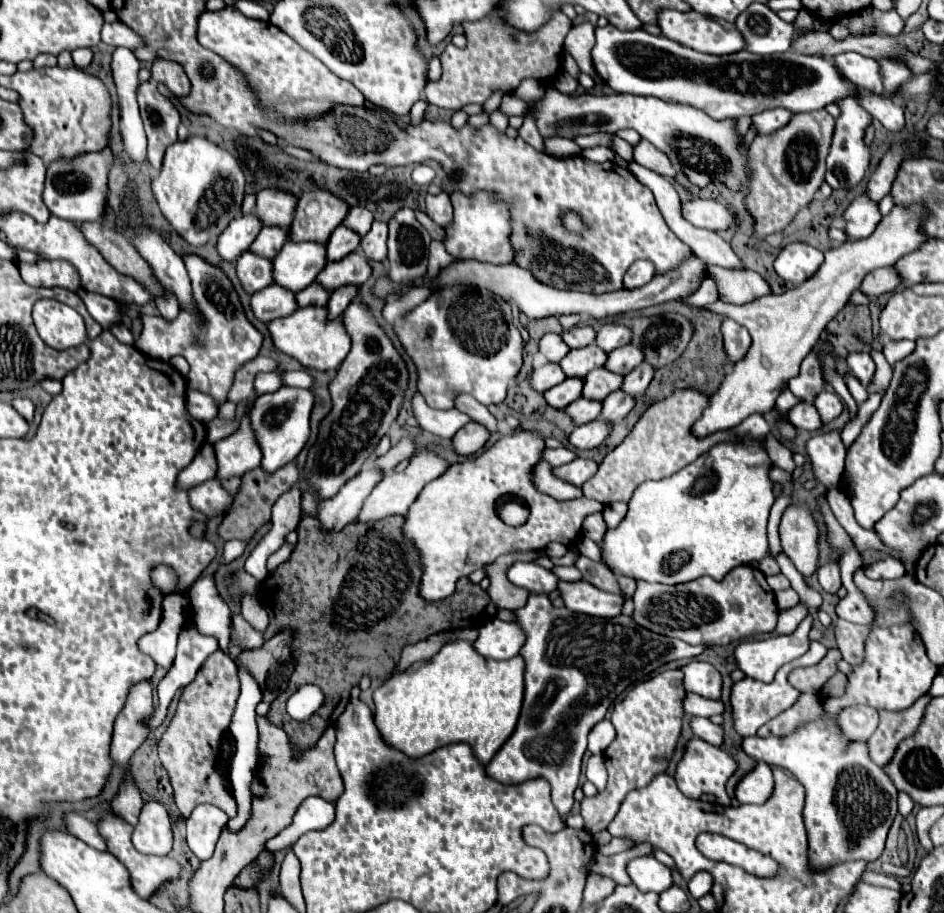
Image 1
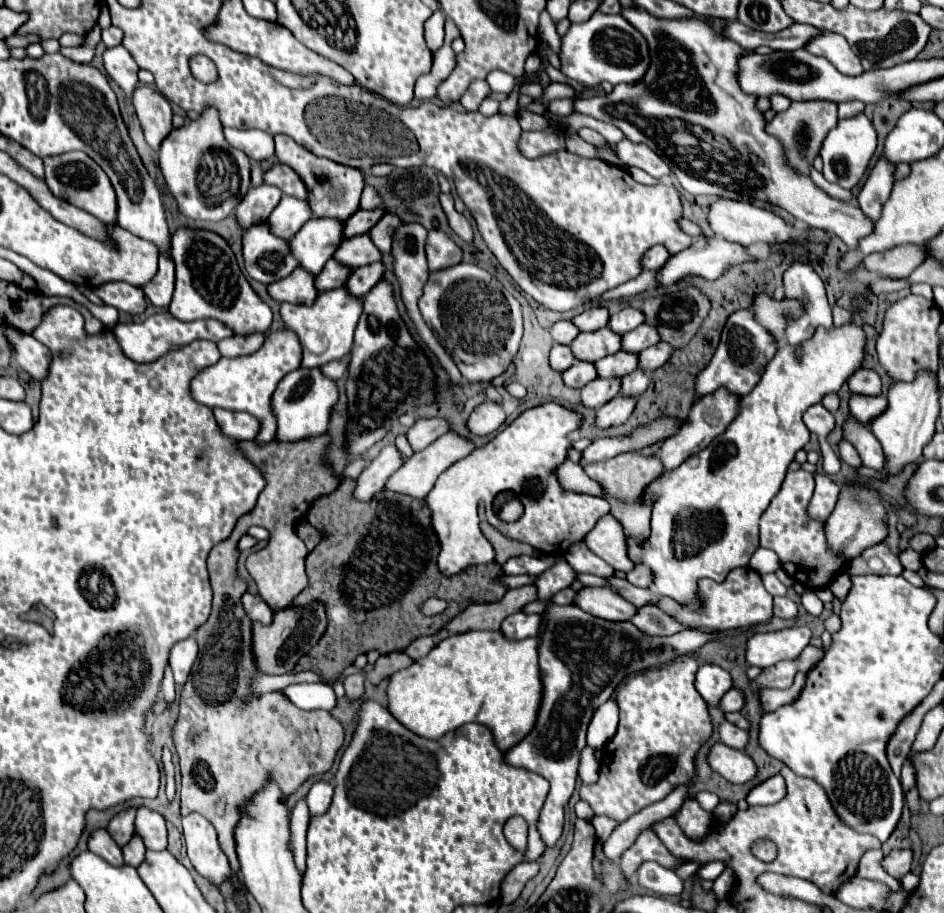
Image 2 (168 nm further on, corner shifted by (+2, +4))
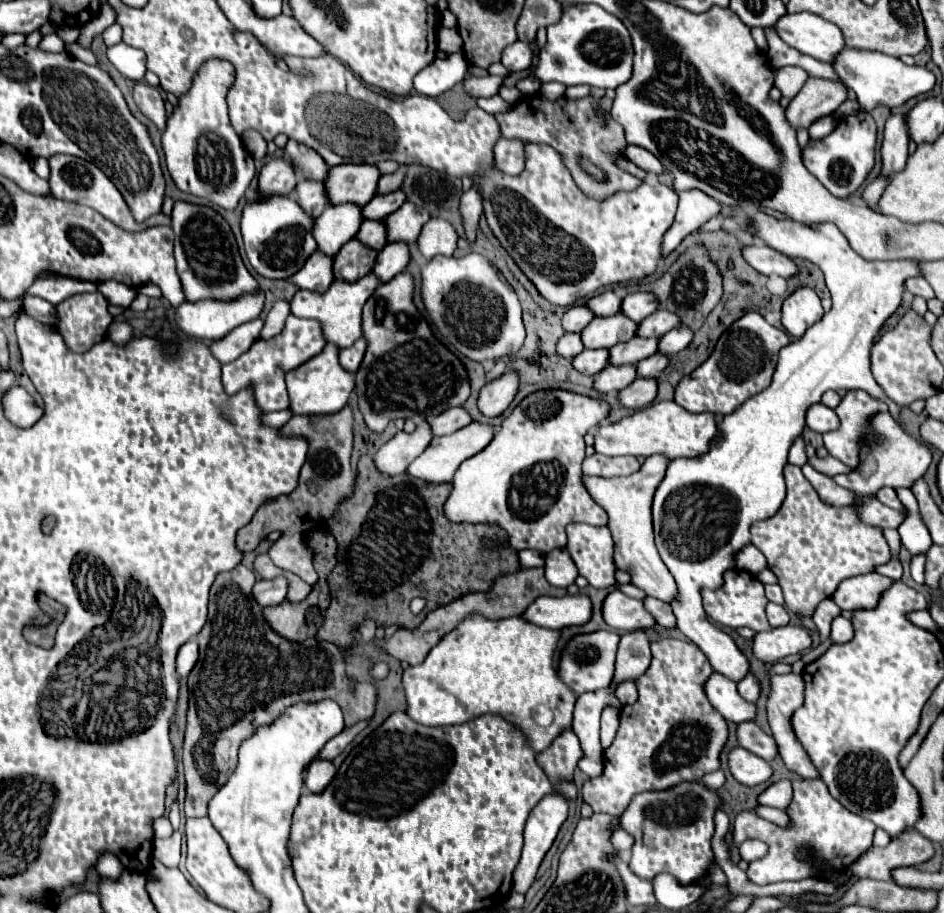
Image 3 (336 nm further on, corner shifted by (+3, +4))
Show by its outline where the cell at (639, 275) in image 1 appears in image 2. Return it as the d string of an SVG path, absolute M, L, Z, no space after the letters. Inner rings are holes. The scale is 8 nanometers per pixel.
M658 244L658 246L652 246L652 248L644 254L642 264L644 264L646 270L650 270L650 268L660 268L660 266L666 264L668 258L670 258L670 252L666 250L666 246Z

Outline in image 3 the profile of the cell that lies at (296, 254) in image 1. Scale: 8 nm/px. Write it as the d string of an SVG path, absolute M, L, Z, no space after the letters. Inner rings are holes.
M355 204L327 206L313 228L317 250L325 256L335 256L339 248L355 236L361 222L361 208Z

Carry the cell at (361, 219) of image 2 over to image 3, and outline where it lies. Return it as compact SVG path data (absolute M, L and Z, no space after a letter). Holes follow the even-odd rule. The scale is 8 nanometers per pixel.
M401 190L375 196L367 206L363 206L363 220L383 220L405 202L405 194Z

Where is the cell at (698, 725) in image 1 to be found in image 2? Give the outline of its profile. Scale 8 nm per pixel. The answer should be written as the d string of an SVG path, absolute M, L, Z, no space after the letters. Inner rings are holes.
M724 722L720 726L720 738L728 746L734 746L734 748L740 748L740 750L744 750L748 746L748 742L750 742L750 734L746 730L730 724L730 722Z

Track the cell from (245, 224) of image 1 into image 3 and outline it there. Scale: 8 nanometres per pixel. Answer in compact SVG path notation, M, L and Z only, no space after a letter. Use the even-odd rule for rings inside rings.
M285 158L269 160L259 172L257 196L291 196L297 184L293 166Z

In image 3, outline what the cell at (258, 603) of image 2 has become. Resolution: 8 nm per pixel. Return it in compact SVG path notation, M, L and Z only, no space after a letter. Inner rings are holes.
M285 578L259 580L253 586L253 594L255 594L255 600L261 608L281 604L285 600L285 594L287 594L287 580Z

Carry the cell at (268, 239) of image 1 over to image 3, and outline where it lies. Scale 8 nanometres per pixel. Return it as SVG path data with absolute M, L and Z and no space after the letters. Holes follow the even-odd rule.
M299 180L299 184L295 186L295 200L297 200L297 204L301 204L303 212L307 212L311 218L321 216L321 212L327 206L323 182Z

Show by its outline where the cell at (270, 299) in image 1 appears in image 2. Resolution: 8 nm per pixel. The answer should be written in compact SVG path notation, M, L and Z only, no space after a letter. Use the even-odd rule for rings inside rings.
M296 268L292 276L286 276L284 280L278 280L276 284L268 286L268 292L278 302L292 302L292 304L312 304L316 300L318 290L314 286L314 274L310 274L306 268Z

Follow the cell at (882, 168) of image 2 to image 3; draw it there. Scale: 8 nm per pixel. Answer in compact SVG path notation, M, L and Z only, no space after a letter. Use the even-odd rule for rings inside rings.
M895 114L885 124L885 138L881 144L881 174L887 178L895 168L905 168L907 162L907 132L903 124L903 114Z

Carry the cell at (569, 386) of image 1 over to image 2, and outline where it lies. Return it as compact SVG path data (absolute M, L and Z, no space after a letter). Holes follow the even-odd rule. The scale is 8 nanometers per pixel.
M576 362L572 364L572 368L564 370L562 372L562 378L566 384L570 384L572 388L582 388L586 386L590 380L594 380L598 374L596 374L596 366L592 362Z

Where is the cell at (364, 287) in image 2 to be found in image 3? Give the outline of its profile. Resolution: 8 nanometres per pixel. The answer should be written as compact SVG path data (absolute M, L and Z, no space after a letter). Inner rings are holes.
M387 244L375 260L373 274L379 276L381 282L391 280L397 272L403 272L409 262L409 246L407 244Z

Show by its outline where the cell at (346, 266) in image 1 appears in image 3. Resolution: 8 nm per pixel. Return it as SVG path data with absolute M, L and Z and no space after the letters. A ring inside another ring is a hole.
M373 220L363 222L357 236L355 236L355 240L359 240L361 244L367 244L369 248L375 248L377 252L383 250L383 246L387 244L383 222L373 222Z

